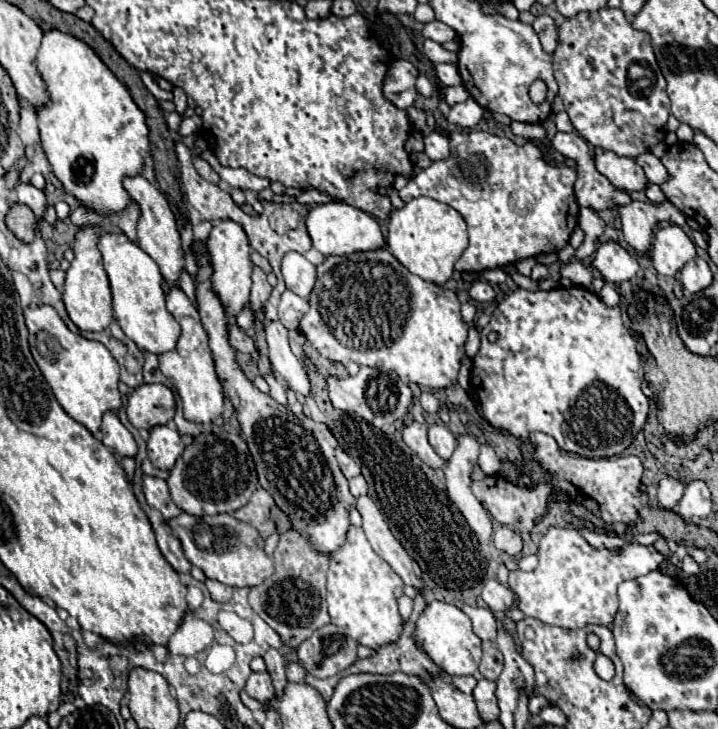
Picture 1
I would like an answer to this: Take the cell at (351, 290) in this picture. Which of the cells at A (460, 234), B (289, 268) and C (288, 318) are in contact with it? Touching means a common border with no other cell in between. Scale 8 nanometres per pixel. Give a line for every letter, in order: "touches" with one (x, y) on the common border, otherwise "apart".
A: touches (409, 270)
B: touches (314, 283)
C: touches (306, 313)

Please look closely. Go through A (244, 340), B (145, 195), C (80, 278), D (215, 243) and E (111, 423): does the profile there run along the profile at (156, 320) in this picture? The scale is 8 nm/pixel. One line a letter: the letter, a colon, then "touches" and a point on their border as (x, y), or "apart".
A: apart
B: touches (155, 261)
C: touches (106, 274)
D: apart
E: apart

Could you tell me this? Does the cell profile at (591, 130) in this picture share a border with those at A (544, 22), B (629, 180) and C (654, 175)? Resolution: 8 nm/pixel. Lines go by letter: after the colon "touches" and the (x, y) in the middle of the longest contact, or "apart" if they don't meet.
A: touches (557, 41)
B: touches (618, 154)
C: touches (642, 153)

